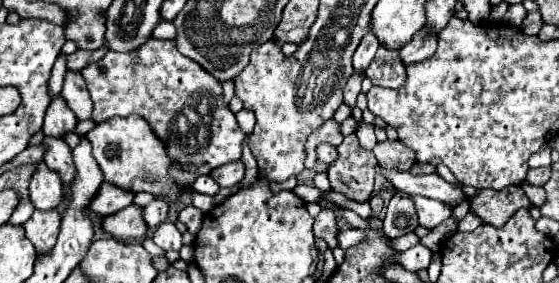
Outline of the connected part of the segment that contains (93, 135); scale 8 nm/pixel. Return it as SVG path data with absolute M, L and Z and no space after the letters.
M132 113L128 117L110 117L108 121L96 123L96 127L86 133L86 139L92 145L92 157L100 165L106 181L132 193L146 191L156 199L166 197L170 201L178 201L182 197L184 185L178 185L168 175L168 169L176 161L168 157L164 141L152 133L152 127L140 115Z

